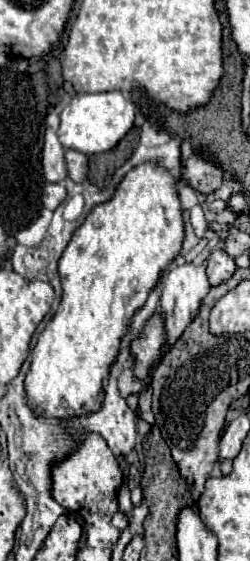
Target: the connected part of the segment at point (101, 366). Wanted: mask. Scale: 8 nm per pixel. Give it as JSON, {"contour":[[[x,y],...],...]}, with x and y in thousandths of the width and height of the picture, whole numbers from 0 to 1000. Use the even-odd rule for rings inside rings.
{"contour":[[[620,292],[540,296],[468,332],[460,349],[436,360],[380,367],[340,396],[300,410],[236,463],[252,513],[236,549],[156,595],[132,620],[124,656],[100,670],[100,713],[148,742],[276,749],[404,731],[436,656],[468,638],[484,602],[516,592],[532,560],[572,549],[596,520],[636,503],[644,485],[724,449],[732,389],[708,324],[716,321],[700,321],[660,299]]]}

